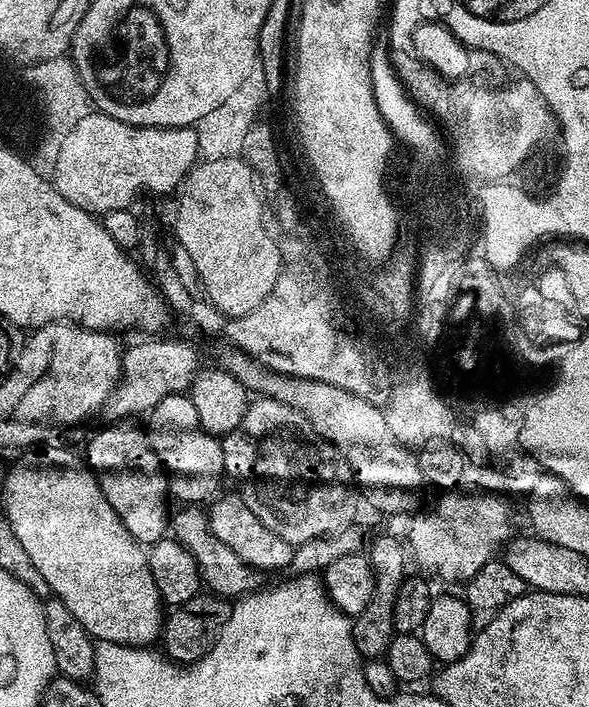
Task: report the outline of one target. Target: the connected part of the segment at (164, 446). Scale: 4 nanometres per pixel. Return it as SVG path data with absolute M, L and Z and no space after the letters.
M191 395L162 398L162 402L152 408L147 420L148 440L168 475L169 493L175 499L177 496L184 506L200 506L211 501L221 491L220 480L225 479L224 450L221 441L211 436L200 424Z

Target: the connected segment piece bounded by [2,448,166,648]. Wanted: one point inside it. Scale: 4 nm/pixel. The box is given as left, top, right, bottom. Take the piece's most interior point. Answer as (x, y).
(91, 563)

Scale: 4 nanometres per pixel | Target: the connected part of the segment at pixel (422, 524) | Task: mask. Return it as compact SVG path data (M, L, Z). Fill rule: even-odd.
M456 490L441 496L444 497L429 512L420 512L409 522L406 552L411 563L413 560L418 567L425 568L420 570L429 577L466 582L486 566L494 551L488 547L488 540L484 540L484 528L480 528L476 512L468 508L468 500L456 500Z

